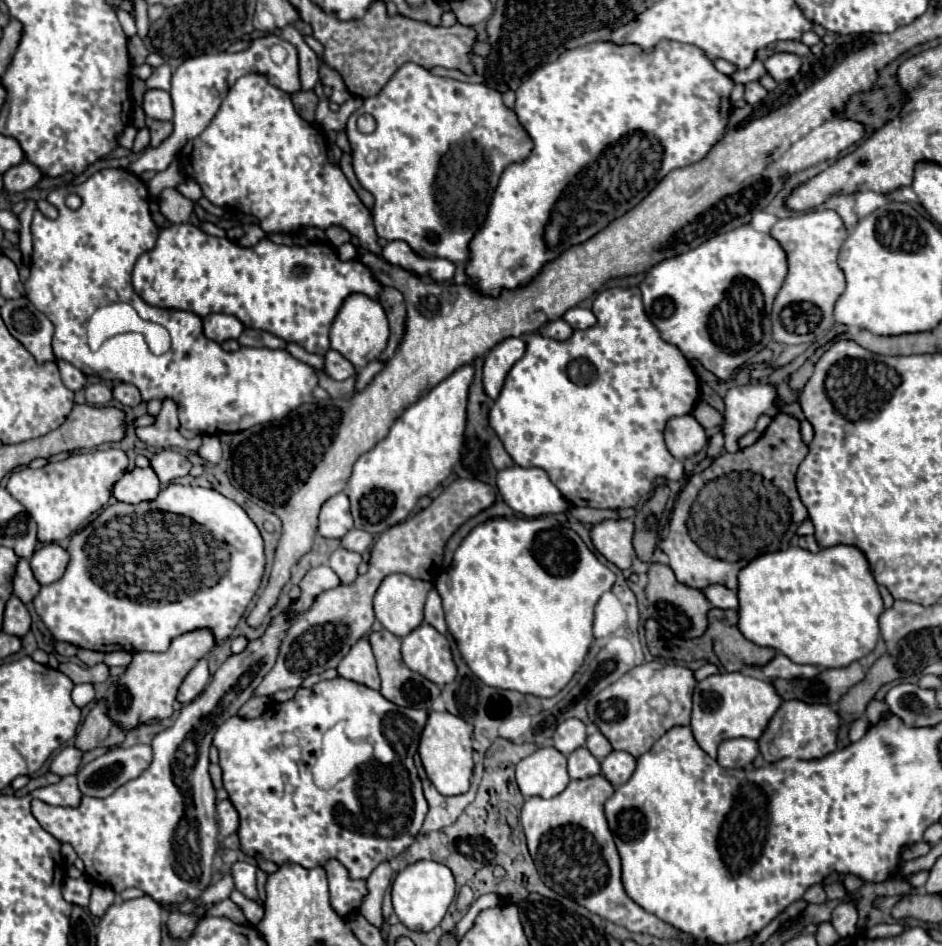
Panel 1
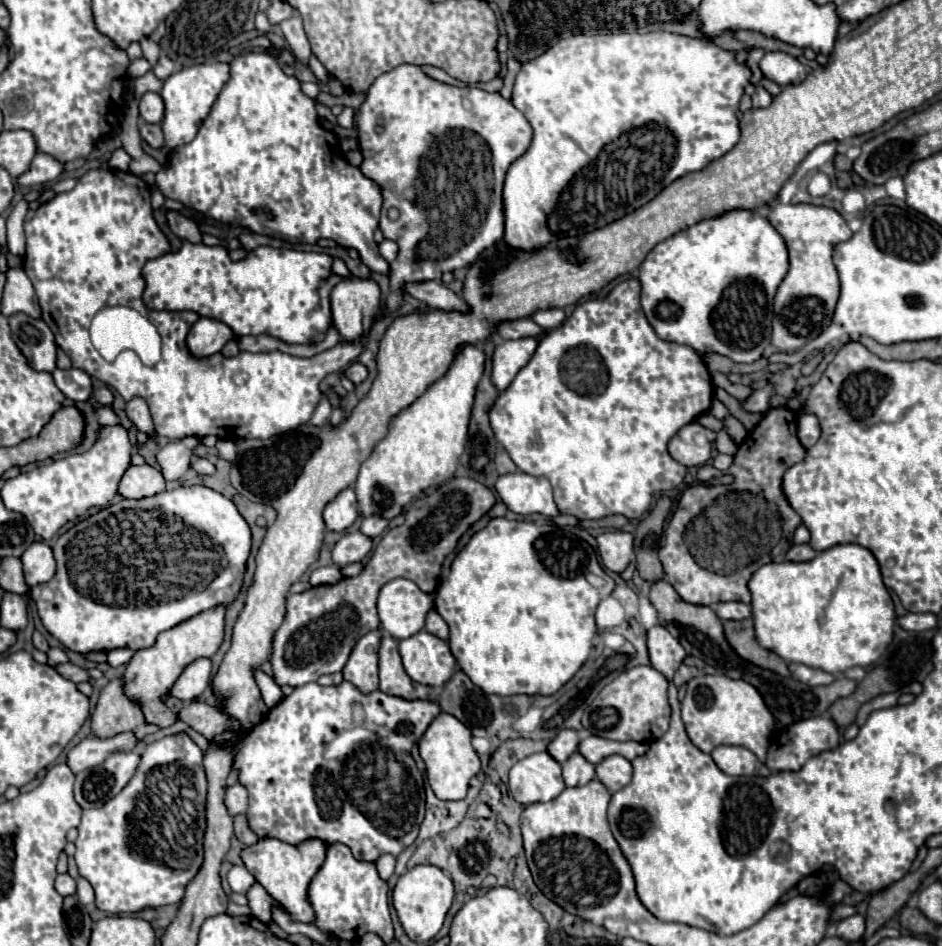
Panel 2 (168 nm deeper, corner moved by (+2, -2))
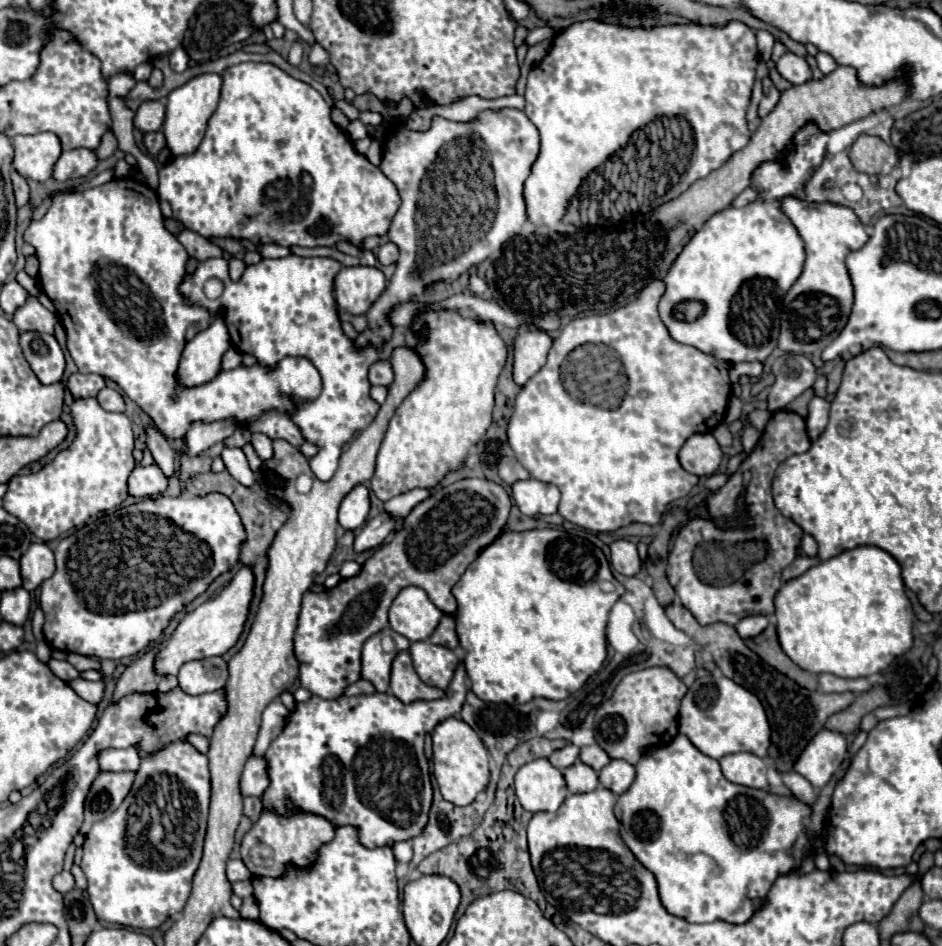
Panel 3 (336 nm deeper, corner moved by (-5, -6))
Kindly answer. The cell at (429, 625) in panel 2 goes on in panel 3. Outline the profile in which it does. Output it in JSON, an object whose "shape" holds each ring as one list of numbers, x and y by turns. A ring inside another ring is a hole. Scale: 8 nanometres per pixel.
{"shape":[[442,616,438,628,434,630,434,634,430,636,432,644,440,644,446,646,450,650,458,648,458,636,456,636,456,622,452,616]]}

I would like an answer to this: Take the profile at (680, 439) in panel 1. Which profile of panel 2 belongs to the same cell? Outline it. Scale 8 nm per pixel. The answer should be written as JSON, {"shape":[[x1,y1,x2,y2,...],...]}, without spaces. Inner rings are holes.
{"shape":[[689,422,669,440,669,454,685,466,703,464,711,456,713,440,715,432,703,428,697,422]]}

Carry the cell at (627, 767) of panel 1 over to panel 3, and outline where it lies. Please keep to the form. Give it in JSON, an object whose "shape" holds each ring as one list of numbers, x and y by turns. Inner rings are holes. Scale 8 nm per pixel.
{"shape":[[610,760,610,764,604,766,598,776,604,788,608,788,614,794,624,794,634,782,636,772,634,772,634,766,628,764,626,760]]}

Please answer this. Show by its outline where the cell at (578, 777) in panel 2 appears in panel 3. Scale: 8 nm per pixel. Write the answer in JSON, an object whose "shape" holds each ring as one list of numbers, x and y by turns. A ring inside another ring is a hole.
{"shape":[[576,760,576,764,572,764,572,768,566,768,562,774,564,774,568,790,572,794,592,792,600,784,598,782,598,774,590,766,586,766,584,762,580,762,580,760]]}

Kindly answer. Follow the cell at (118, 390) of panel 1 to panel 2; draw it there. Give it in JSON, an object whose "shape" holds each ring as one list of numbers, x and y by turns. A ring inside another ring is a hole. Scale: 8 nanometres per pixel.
{"shape":[[133,398,125,404,125,414,135,422,137,430,145,432,147,436,151,436,155,432,153,428,153,420,151,420,151,414,149,414,149,408,147,408,147,402,141,400,141,398]]}

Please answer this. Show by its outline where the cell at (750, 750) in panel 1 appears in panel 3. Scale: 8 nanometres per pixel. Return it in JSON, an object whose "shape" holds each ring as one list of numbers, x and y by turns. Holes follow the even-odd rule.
{"shape":[[738,752,738,754,728,754,724,758,718,760,722,774,740,786,748,786,748,788,758,788,758,790,766,790,768,788,768,780,766,780,766,762,750,752]]}

